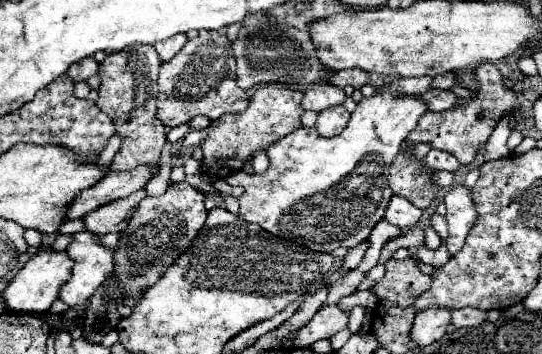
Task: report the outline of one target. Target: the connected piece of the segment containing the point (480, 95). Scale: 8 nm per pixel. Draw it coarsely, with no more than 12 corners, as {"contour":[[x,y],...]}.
{"contour":[[493,63],[479,90],[425,113],[405,141],[429,143],[469,165],[499,119],[519,111]]}

